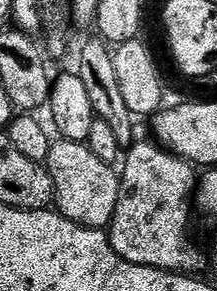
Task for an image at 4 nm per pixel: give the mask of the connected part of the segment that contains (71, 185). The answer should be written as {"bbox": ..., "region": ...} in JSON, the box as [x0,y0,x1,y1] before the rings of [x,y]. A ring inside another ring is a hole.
{"bbox":[47,139,121,229],"region":[[[57,139],[49,152],[47,168],[53,180],[55,205],[61,216],[89,229],[105,229],[112,225],[121,198],[121,179],[112,164],[99,159],[88,144]]]}

